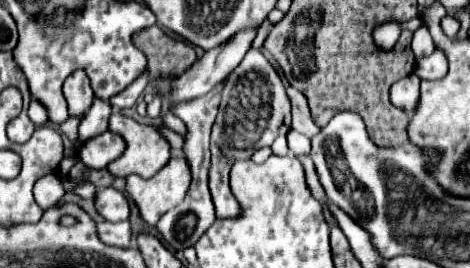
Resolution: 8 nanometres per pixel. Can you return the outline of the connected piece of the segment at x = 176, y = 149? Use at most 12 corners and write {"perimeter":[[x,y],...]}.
{"perimeter":[[164,126],[161,135],[171,146],[171,155],[183,156],[183,138]]}

